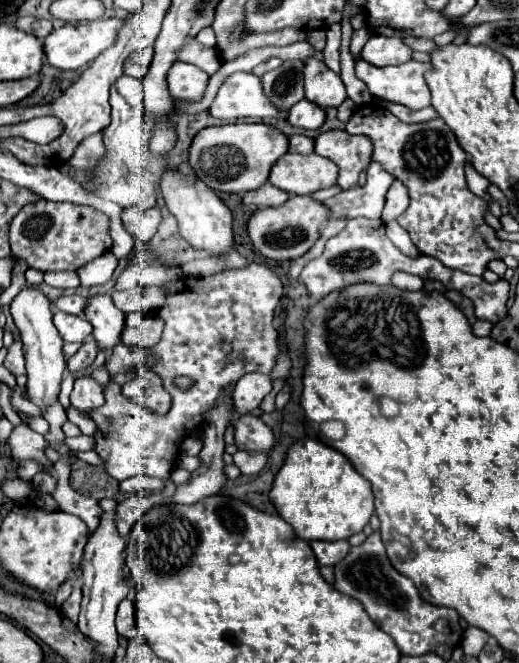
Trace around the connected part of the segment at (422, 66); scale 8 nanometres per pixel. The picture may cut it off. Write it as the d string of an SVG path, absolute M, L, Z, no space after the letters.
M367 61L355 63L355 75L369 87L373 97L401 103L413 111L431 105L425 73L431 71L431 63L407 61L395 67L375 67Z

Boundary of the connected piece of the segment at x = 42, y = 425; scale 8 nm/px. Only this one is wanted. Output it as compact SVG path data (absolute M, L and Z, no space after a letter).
M21 413L21 417L27 417L27 421L29 421L29 427L31 427L33 431L37 431L37 433L41 433L41 435L47 435L47 433L49 433L49 423L47 423L43 417L37 417L37 419L33 419L33 417L25 415L25 413Z

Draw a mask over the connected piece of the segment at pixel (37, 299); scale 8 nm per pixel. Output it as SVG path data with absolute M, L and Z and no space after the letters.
M25 287L11 303L11 315L15 319L15 325L21 333L21 341L25 347L25 357L27 357L27 391L33 403L37 403L39 407L45 407L49 403L53 403L59 395L59 385L65 373L65 359L61 353L63 347L63 339L59 337L57 329L53 327L53 313L51 313L51 305L47 301L47 297L33 289L33 287Z

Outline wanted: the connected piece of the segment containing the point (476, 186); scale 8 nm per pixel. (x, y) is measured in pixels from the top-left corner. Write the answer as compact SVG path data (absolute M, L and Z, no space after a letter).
M469 161L465 163L465 177L467 177L467 185L469 185L469 189L471 189L471 191L475 191L475 195L479 195L479 197L483 197L483 199L491 201L491 197L485 193L485 189L487 189L489 181L487 181L485 177L481 177L481 175L473 169L473 165L471 165Z

